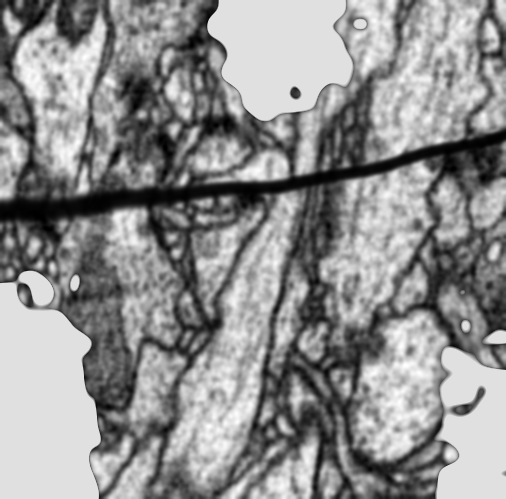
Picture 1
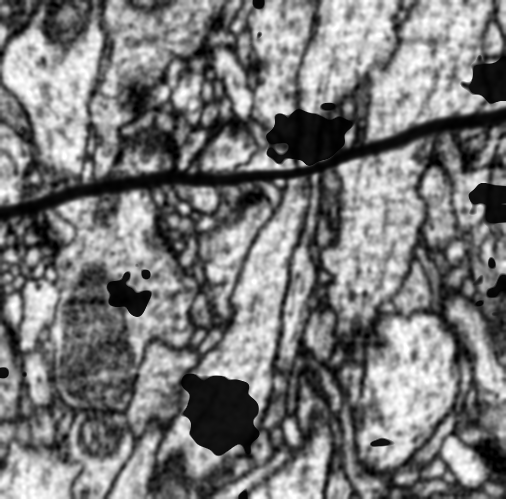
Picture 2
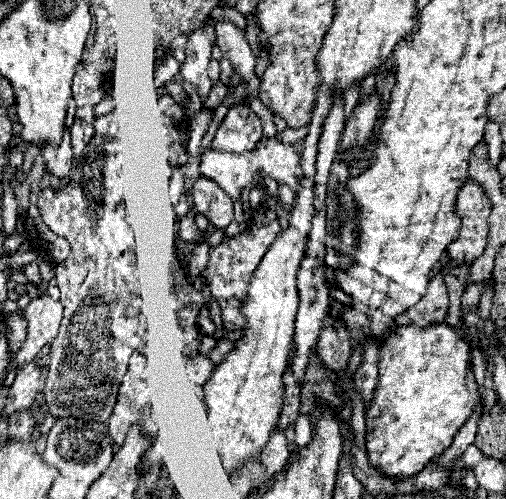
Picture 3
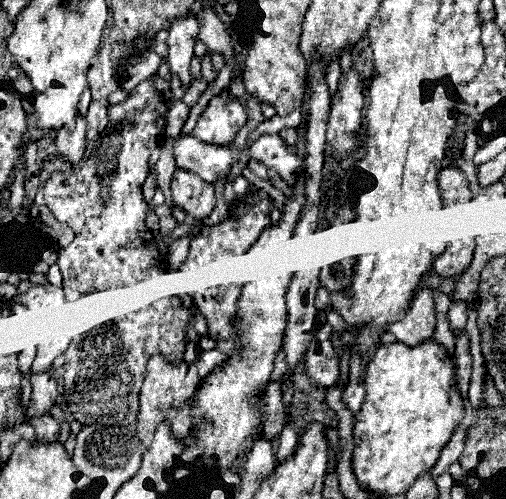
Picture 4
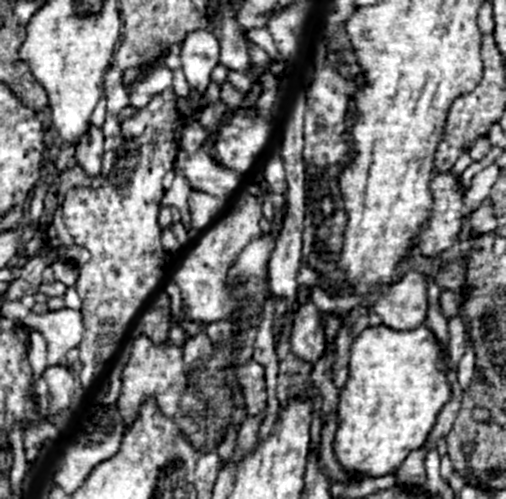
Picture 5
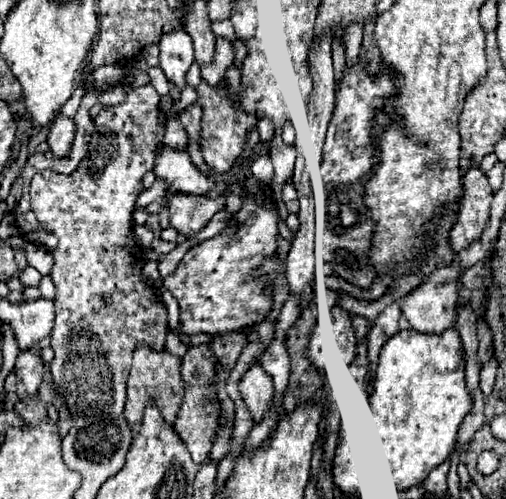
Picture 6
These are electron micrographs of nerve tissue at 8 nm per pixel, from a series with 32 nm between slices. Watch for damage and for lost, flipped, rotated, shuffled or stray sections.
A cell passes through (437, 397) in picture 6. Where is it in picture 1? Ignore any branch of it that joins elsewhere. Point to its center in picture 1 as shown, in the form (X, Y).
(404, 393)

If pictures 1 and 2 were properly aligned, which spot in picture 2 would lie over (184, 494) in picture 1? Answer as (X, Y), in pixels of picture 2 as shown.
(179, 489)

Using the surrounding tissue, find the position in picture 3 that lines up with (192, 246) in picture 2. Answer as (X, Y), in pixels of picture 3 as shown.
(203, 257)

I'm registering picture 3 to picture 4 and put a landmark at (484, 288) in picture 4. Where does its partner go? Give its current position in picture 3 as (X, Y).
(498, 274)

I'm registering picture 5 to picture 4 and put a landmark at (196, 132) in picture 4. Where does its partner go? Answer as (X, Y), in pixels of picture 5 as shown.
(213, 152)

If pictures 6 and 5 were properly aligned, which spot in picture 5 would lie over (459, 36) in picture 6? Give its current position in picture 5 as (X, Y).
(457, 37)

